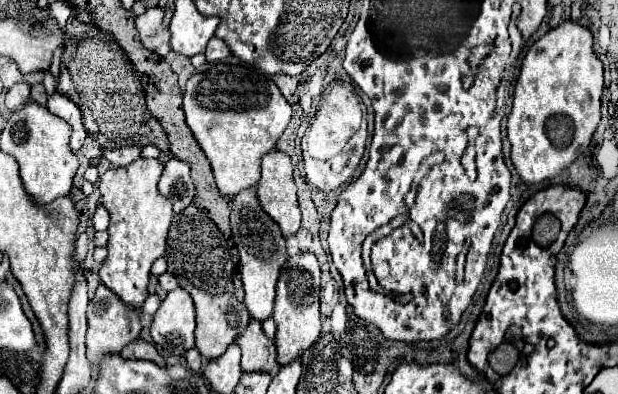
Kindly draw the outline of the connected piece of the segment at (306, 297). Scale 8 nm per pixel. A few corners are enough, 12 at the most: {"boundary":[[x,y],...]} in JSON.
{"boundary":[[289,256],[277,282],[277,362],[301,356],[321,330],[319,264]]}

